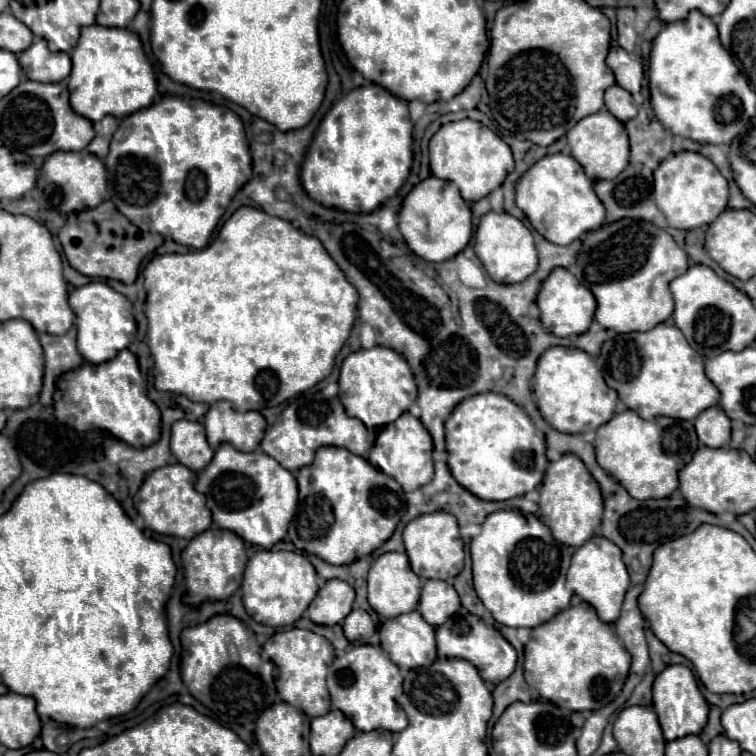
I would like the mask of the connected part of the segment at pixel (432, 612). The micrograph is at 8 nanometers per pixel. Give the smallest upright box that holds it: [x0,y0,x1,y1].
[417,580,459,626]

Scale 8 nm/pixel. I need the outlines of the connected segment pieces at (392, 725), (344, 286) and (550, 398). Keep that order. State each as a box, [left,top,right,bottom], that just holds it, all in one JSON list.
[[327,646,407,732],[143,206,357,410],[531,346,617,434]]

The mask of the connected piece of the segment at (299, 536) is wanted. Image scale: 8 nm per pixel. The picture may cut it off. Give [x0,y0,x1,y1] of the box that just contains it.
[289,446,405,562]

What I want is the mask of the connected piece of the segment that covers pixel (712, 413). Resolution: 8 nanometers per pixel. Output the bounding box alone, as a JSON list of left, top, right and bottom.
[695,406,731,448]

